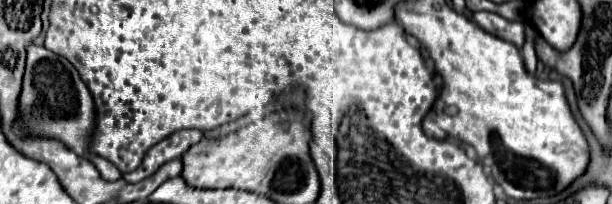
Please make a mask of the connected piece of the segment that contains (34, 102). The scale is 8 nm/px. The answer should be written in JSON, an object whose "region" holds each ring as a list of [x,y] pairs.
{"region":[[[32,43],[28,47],[24,87],[20,93],[20,119],[16,123],[16,131],[20,135],[28,131],[34,135],[54,137],[72,151],[78,151],[78,155],[90,159],[104,181],[118,181],[122,175],[120,171],[116,171],[116,167],[112,167],[112,163],[100,159],[98,155],[88,153],[92,127],[94,127],[92,95],[84,85],[84,81],[80,79],[78,71],[72,67],[72,63],[68,63],[68,59]]]}

